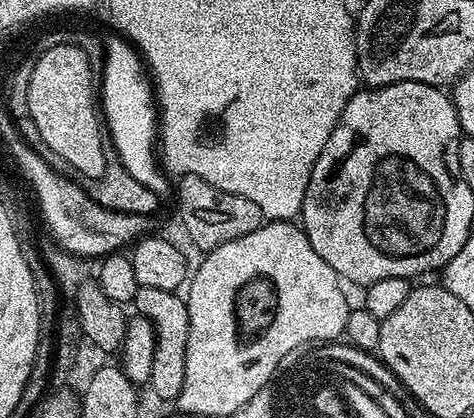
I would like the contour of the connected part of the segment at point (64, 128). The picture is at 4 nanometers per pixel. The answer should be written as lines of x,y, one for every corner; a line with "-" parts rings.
58,45
52,46
47,52
37,53
36,59
34,60
34,69
32,70
32,82
28,82
28,110
32,116
32,122
36,122
36,130
40,130
40,135
44,138
46,145
50,147
54,153
60,154
60,158
64,158
64,162
76,166
79,177
87,176
93,180
99,180
104,174
108,163
108,155
106,156
106,146
108,150
108,144
106,140
105,142
102,141
102,134
104,138
104,124
100,119
99,105
97,103
94,105
94,98
96,102
96,72
90,68
89,58
86,56
84,49
78,49
72,45

